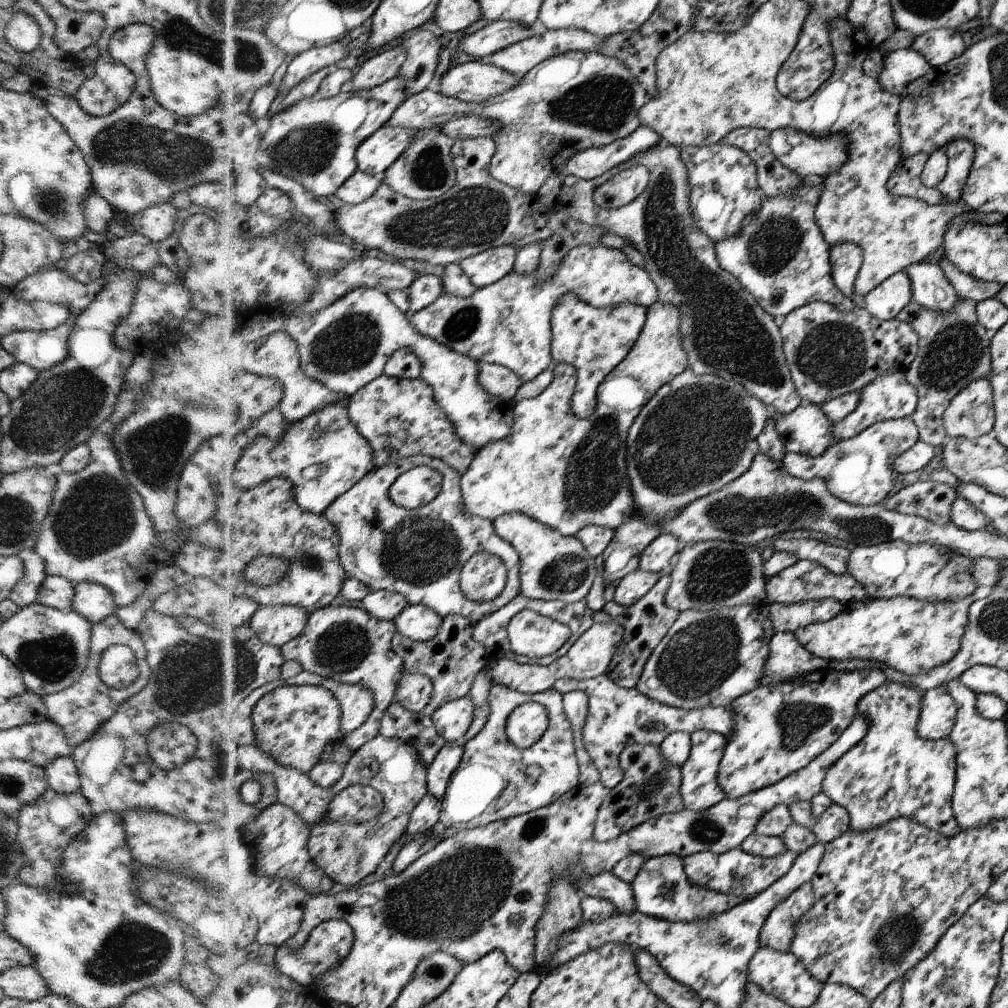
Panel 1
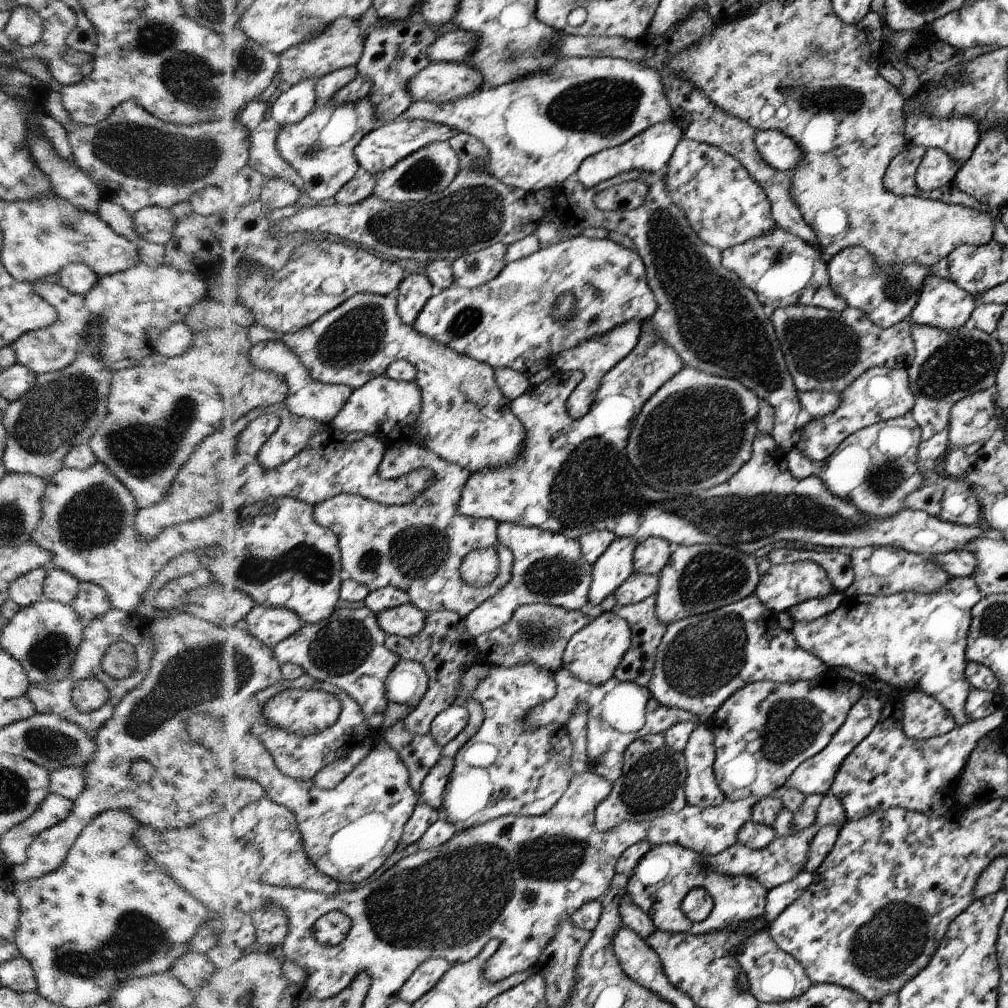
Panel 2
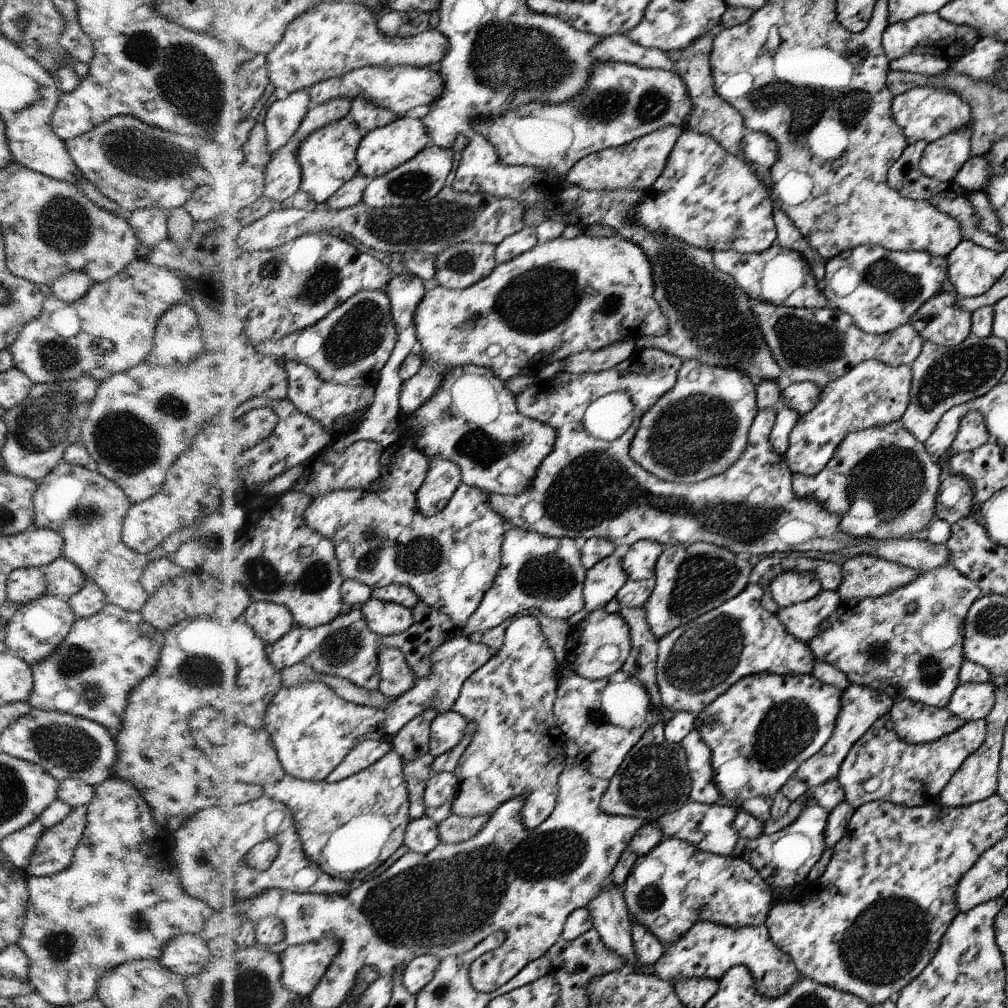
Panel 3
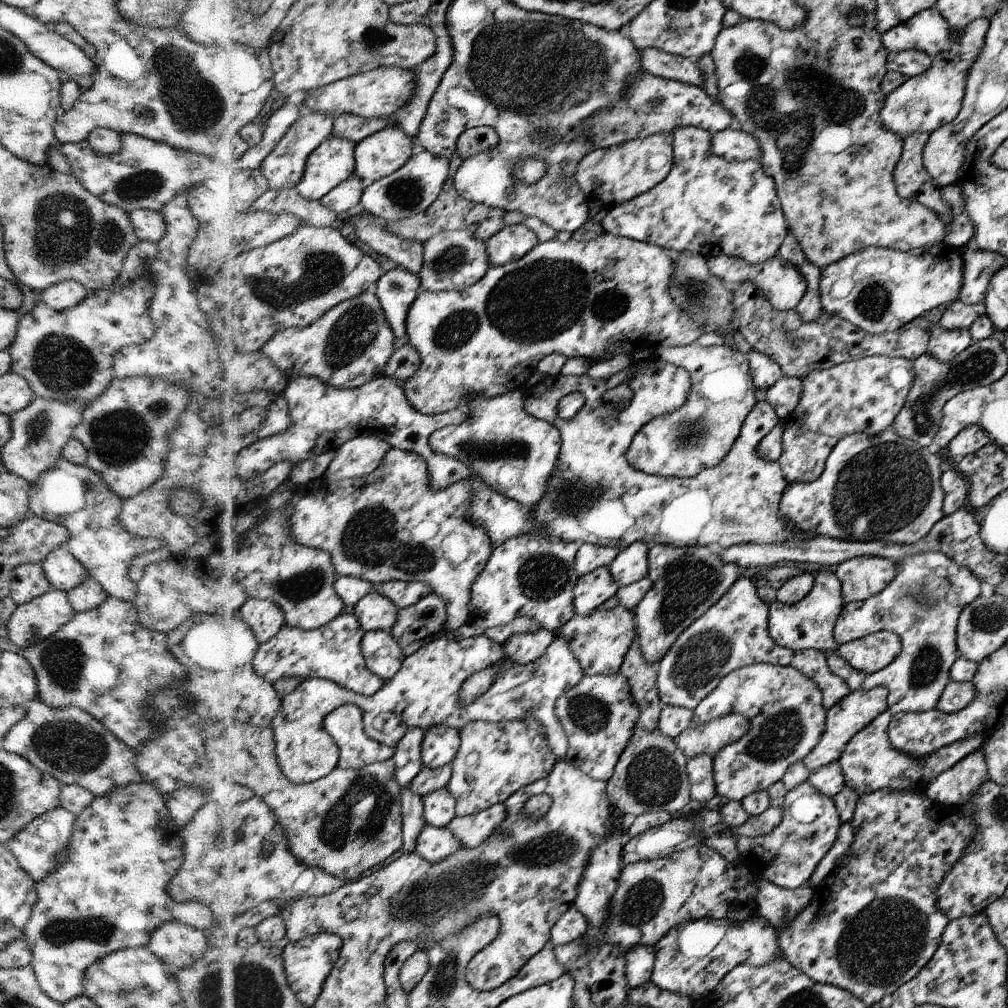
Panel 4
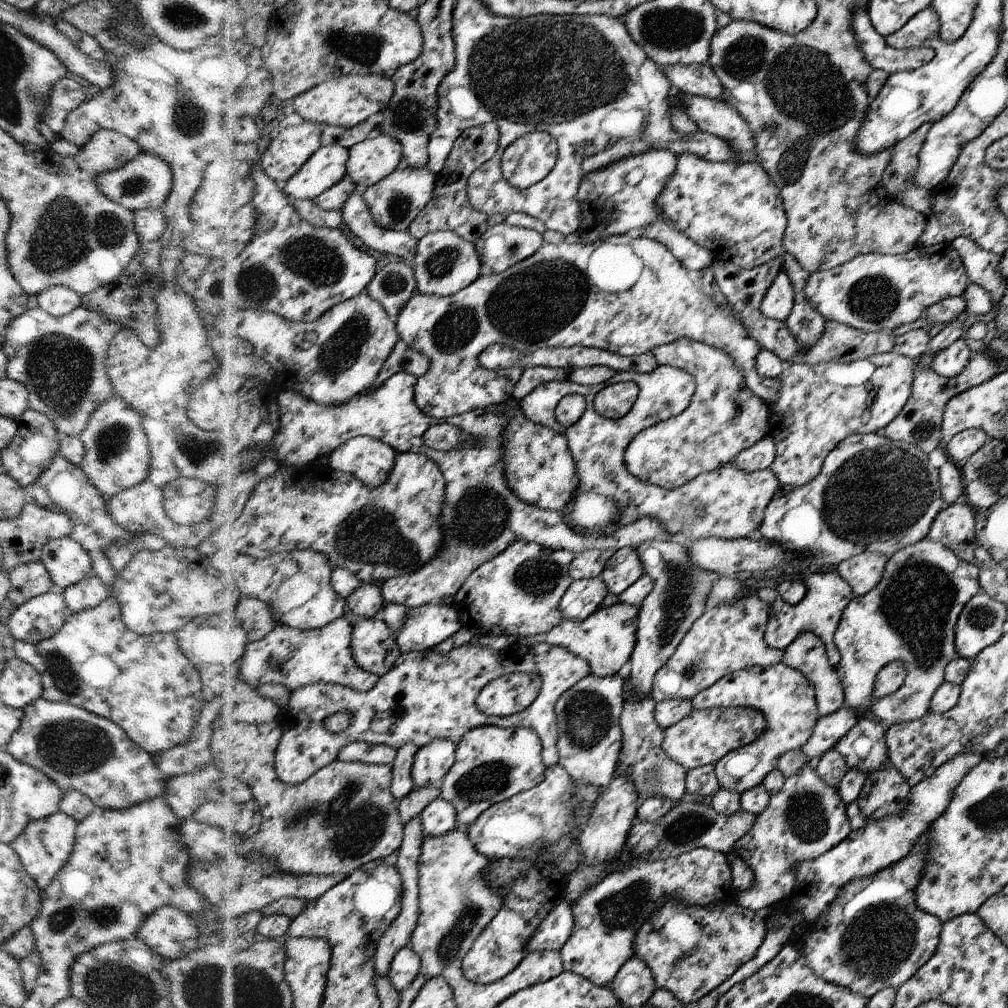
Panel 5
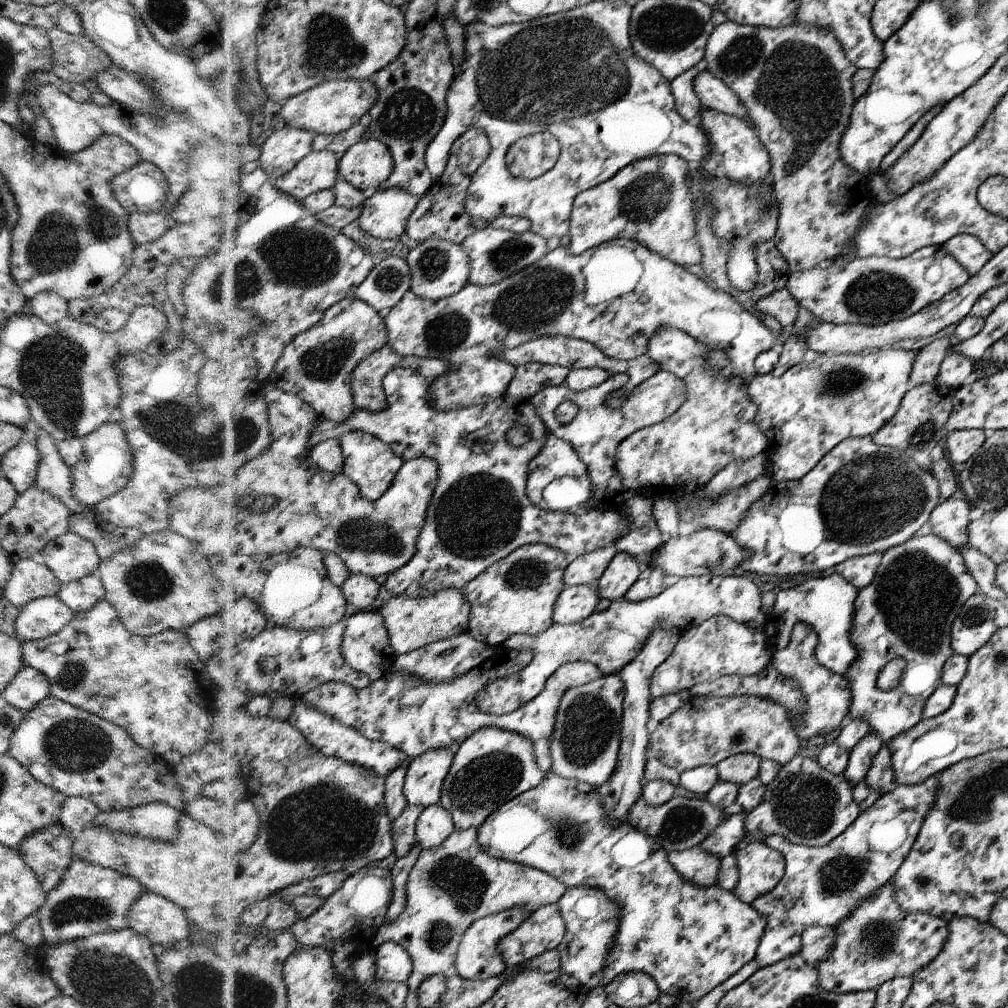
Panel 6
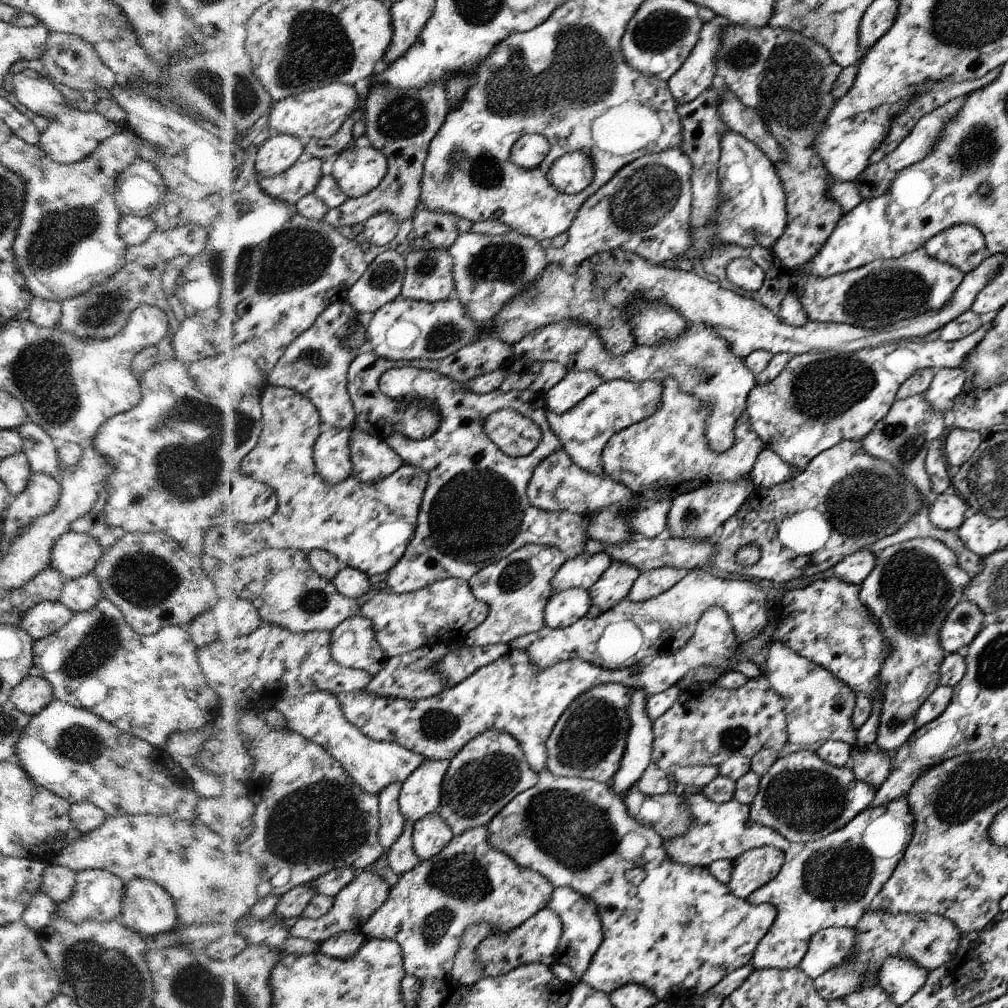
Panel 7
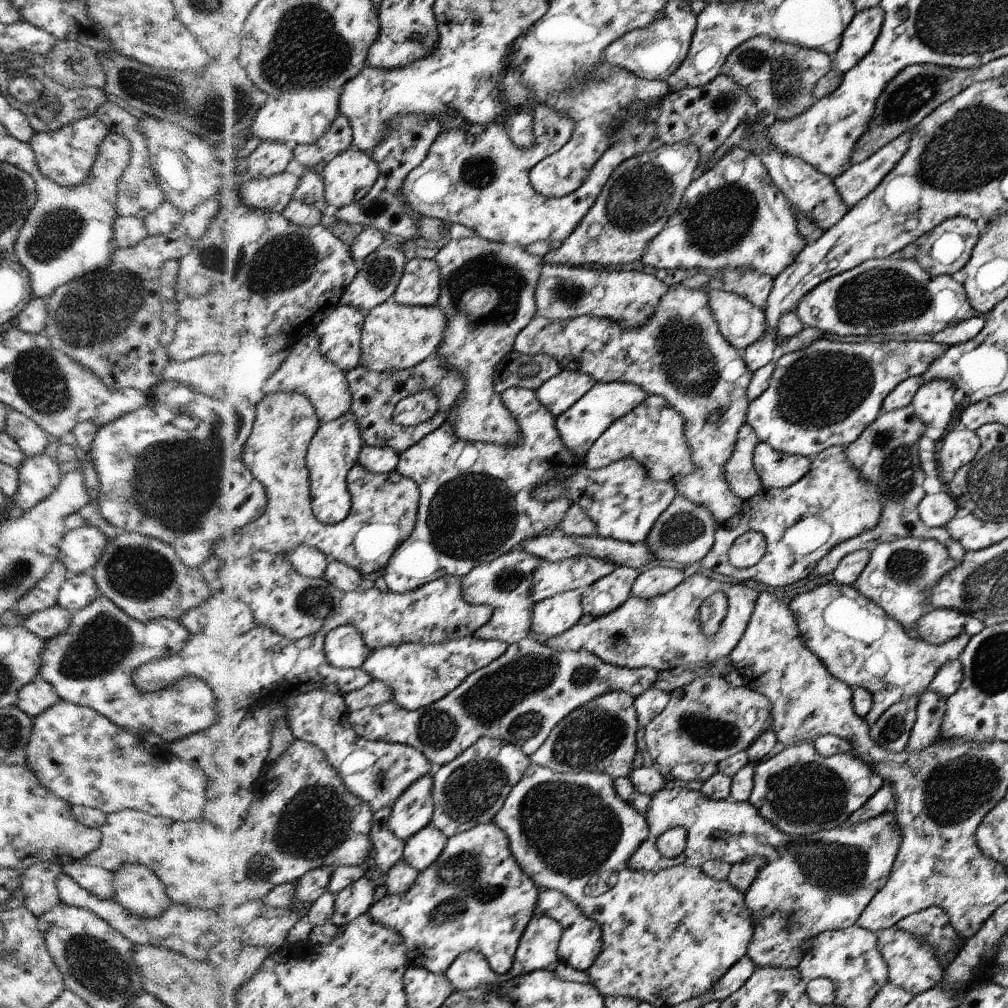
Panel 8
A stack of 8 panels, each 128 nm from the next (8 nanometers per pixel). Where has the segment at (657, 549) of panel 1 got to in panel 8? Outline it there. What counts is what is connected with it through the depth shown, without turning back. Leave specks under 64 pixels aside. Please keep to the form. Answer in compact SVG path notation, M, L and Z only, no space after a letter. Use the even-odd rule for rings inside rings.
M617 566L612 574L582 589L583 614L600 618L629 600L631 589L639 579L634 568Z

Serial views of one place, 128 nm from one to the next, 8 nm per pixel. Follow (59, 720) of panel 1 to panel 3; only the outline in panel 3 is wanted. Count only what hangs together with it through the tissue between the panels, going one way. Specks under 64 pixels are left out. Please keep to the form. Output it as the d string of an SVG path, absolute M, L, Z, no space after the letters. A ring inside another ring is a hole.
M107 603L94 616L76 620L58 650L31 667L34 684L27 702L32 708L68 712L120 732L130 692L156 672L163 647L164 633L144 622L140 612L126 612ZM86 686L96 686L100 698L88 702L84 698Z

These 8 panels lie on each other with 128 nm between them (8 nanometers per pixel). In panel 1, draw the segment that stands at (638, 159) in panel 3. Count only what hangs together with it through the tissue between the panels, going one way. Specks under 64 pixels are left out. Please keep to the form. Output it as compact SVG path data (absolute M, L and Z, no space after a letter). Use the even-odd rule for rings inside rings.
M640 126L627 137L615 140L614 143L580 151L563 166L560 175L572 175L582 180L593 179L608 172L613 166L618 166L652 147L660 146L660 142L662 134Z

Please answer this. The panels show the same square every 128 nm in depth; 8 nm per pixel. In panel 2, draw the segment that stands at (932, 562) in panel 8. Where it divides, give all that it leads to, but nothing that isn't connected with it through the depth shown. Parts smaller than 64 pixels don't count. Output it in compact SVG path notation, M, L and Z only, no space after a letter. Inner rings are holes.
M954 577L945 587L928 595L900 592L890 596L846 596L843 603L830 615L807 623L794 622L790 632L804 650L820 657L829 669L848 667L850 670L872 675L896 687L901 695L914 691L927 692L951 712L956 725L962 726L972 721L966 710L967 696L972 689L966 675L966 650L972 624L971 611L983 598L981 591L978 582L972 577Z

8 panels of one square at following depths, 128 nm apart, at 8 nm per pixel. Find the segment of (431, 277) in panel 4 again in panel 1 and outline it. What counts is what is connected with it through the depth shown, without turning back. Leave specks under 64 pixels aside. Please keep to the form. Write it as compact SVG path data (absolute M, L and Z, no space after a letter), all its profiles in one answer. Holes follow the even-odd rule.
M502 245L468 257L468 260L463 260L461 265L470 275L473 285L481 289L494 284L513 271L516 253L517 248Z

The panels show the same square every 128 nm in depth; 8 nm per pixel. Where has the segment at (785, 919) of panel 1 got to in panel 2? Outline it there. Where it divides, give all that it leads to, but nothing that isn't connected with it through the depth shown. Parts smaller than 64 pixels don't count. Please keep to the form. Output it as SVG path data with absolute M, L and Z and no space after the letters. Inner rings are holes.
M800 873L787 883L774 887L767 895L766 923L774 923L787 908L811 886L814 877L810 873Z

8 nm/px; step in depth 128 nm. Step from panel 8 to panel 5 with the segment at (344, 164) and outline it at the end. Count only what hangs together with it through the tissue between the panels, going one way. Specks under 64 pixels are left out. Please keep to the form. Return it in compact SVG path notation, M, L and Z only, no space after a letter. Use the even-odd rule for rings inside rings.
M374 134L351 148L350 176L366 190L387 179L405 162L404 143L389 134Z

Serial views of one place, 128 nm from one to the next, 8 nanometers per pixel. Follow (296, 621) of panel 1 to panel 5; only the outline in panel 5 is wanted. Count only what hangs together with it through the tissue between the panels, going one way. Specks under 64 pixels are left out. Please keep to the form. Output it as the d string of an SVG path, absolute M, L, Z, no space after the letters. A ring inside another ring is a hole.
M244 596L236 614L248 629L252 643L266 638L280 624L271 604L256 597Z

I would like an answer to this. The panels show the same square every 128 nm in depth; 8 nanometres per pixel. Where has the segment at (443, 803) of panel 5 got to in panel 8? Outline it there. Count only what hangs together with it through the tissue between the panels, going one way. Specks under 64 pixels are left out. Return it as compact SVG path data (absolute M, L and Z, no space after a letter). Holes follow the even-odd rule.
M431 824L407 842L405 860L410 862L418 872L426 872L447 851L449 840L444 832L440 832L440 828Z

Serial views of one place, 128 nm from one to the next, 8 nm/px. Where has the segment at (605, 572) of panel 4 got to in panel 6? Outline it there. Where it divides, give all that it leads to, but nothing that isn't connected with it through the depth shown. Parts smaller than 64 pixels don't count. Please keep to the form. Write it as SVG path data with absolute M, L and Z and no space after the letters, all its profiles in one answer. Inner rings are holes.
M596 585L567 587L554 604L554 622L569 625L587 619L601 600Z

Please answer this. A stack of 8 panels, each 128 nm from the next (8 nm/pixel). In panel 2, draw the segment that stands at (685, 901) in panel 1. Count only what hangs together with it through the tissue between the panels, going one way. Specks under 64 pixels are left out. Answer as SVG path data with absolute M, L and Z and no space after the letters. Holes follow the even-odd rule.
M661 844L651 848L628 878L626 890L631 899L650 914L652 922L660 930L695 935L737 929L740 923L764 919L769 894L767 888L754 877L730 877L726 873L716 873L715 869L706 864L703 854L675 844ZM693 888L705 888L713 897L713 909L700 922L692 922L681 910L683 898Z

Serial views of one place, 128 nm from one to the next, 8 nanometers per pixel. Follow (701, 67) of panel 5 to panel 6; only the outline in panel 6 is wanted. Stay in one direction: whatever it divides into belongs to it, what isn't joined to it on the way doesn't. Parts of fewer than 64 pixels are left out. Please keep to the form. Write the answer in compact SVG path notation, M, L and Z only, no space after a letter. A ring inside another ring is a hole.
M706 66L695 80L695 92L702 102L702 107L742 117L753 126L753 121L749 120L750 114L736 93L724 84L723 80L717 79Z

